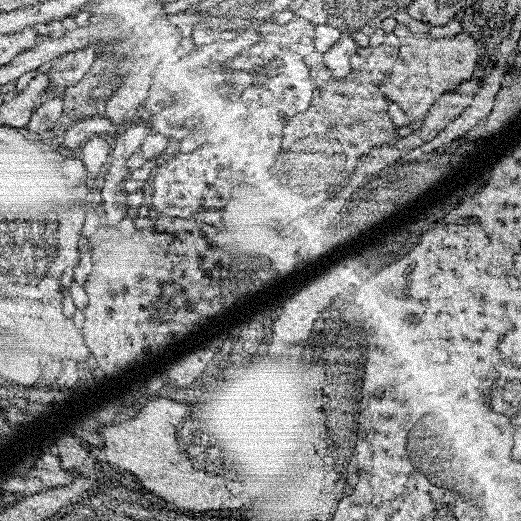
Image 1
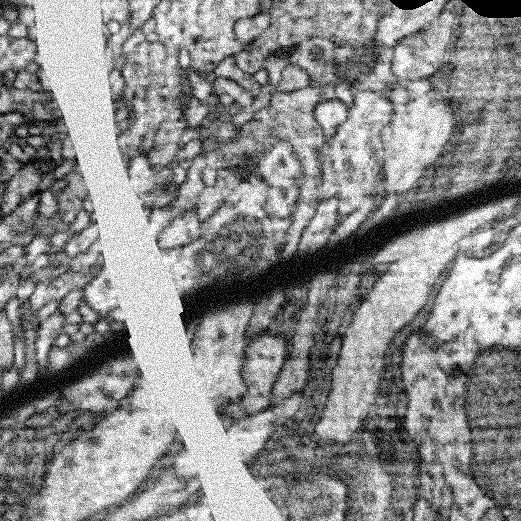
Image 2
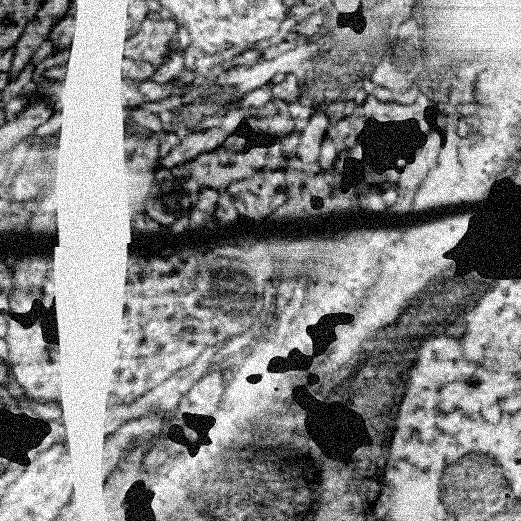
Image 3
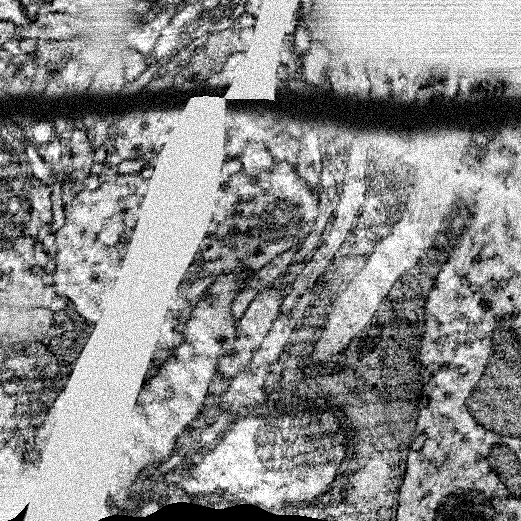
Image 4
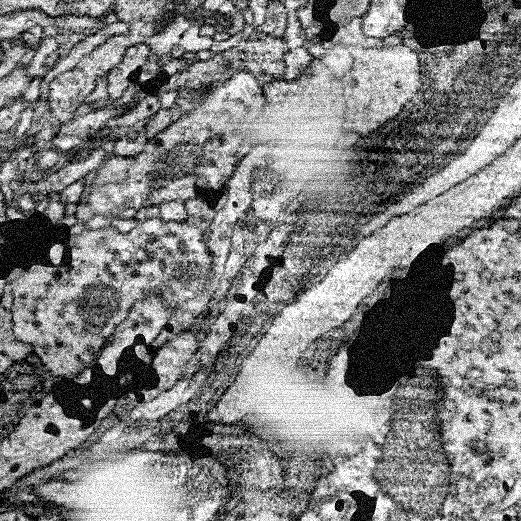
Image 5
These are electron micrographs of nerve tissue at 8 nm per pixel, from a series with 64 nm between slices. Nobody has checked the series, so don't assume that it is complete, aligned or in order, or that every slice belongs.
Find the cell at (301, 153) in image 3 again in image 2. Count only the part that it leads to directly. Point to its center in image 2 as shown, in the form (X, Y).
(331, 113)

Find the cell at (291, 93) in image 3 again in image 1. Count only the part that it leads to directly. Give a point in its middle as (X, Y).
(313, 12)

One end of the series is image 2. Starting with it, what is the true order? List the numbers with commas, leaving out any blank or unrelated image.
2, 5, 4, 1, 3

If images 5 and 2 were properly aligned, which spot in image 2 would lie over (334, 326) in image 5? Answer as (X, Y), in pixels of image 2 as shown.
(406, 325)

